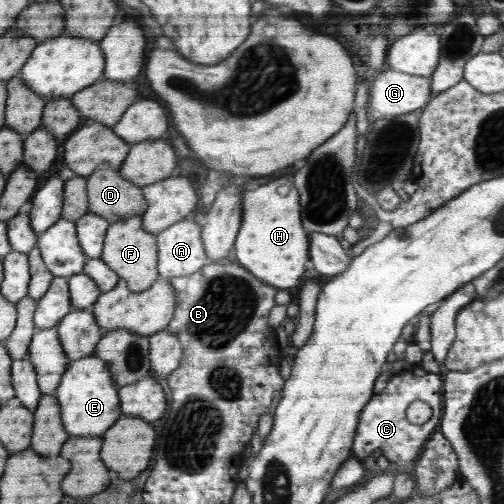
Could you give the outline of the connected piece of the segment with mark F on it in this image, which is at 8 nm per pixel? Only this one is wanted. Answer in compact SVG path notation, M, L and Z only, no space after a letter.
M141 216L112 223L104 235L103 252L100 258L110 269L114 270L120 279L126 281L132 292L148 290L157 276L157 241L156 234L143 228Z

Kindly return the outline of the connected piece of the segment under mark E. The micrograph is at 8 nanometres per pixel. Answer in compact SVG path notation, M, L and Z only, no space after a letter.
M95 354L69 362L55 396L59 400L60 418L70 435L103 436L123 415L119 389L107 361Z

